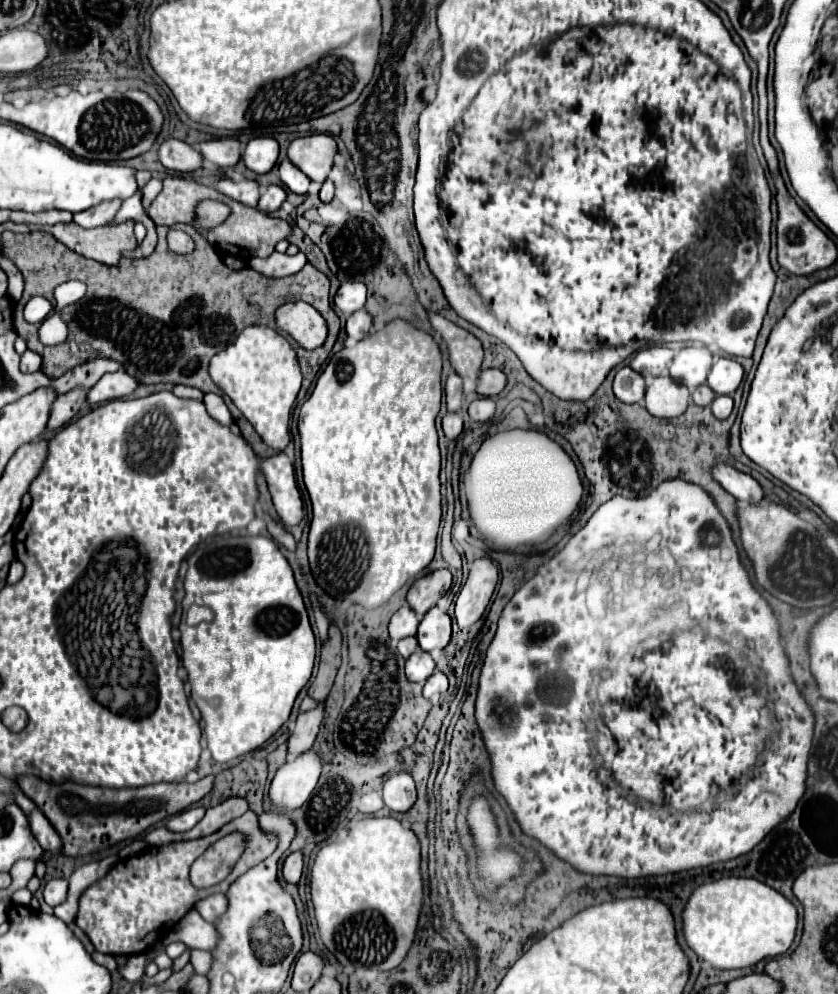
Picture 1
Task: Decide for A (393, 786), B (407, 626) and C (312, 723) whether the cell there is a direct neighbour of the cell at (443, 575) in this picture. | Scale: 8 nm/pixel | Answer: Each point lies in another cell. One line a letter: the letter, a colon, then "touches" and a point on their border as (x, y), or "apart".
A: apart
B: touches (413, 611)
C: apart

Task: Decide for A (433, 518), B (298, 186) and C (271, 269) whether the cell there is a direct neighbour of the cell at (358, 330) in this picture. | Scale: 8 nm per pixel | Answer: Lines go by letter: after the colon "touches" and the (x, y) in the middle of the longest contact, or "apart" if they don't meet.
A: touches (363, 338)
B: apart
C: apart

